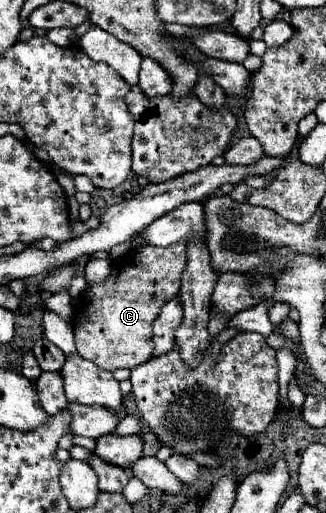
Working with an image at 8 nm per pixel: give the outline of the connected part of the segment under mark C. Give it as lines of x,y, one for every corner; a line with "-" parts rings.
173,244
167,248
145,246
141,250
129,250
113,264
113,276
105,284
87,284
89,308
81,310
81,318
75,318
75,346
79,356
95,362
103,370
135,368
151,358
153,342
147,340
153,320
159,316
165,302
179,294
181,276
187,268
185,244

